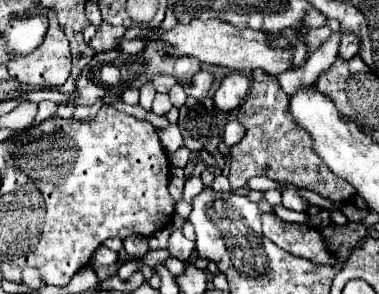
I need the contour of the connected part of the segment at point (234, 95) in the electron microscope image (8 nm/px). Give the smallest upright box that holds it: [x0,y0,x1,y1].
[212,73,250,113]

